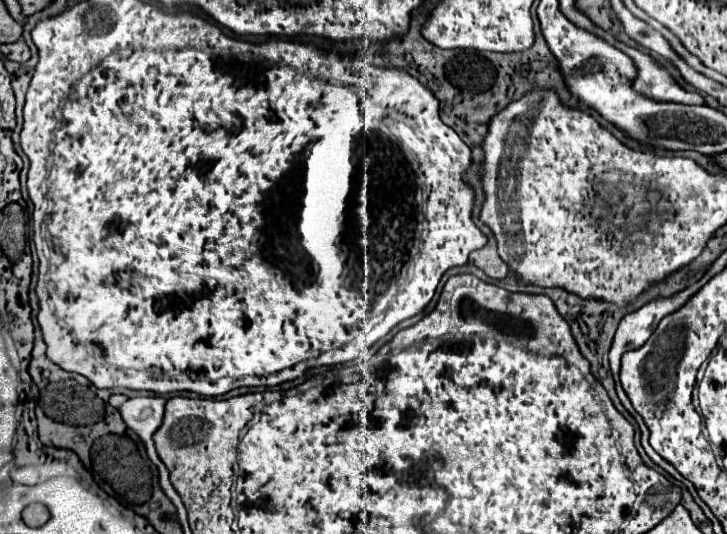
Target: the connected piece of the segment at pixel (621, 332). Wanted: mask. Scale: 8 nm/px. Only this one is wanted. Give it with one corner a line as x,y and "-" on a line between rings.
695,283
695,285
687,287
685,291
673,295
671,299
651,301
651,303
643,305
639,311
633,311
621,319
615,339
613,339
613,345
611,345
611,351
609,351
609,367
611,367
615,383
619,381
621,355
625,351
637,349
643,341
641,335
651,335
665,315
671,315
677,309
681,309
685,305
685,301
689,301
693,297
693,293
697,293
697,291
699,291
699,285

